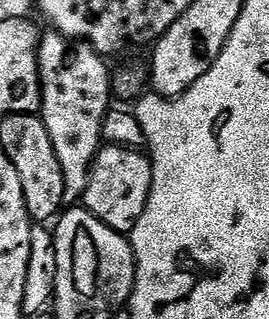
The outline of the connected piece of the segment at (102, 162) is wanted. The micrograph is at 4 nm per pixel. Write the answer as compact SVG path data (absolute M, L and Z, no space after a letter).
M111 145L101 146L92 163L92 177L87 180L84 191L83 206L98 221L105 223L110 229L121 233L131 233L134 225L138 225L138 217L146 209L146 201L152 192L152 160L143 150L130 147L114 147Z

